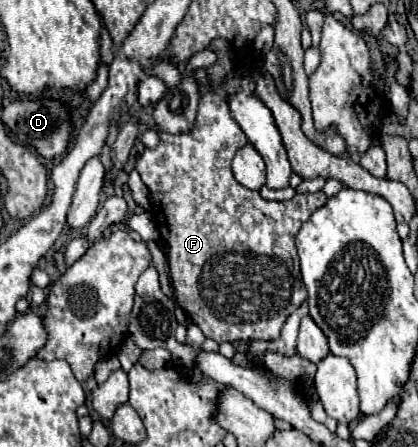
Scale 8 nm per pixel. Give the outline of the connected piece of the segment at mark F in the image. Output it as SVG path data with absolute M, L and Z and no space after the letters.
M206 92L200 96L198 118L188 134L172 136L162 130L158 130L158 134L160 144L142 152L136 160L136 170L150 190L158 230L162 230L162 224L166 226L168 274L178 306L200 326L206 338L218 344L234 340L276 340L286 318L306 300L294 238L310 214L326 204L326 194L296 194L286 202L270 202L258 192L238 184L230 164L238 148L248 144L248 138L230 116L230 108L222 94Z

